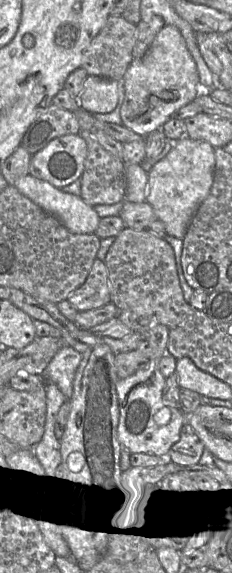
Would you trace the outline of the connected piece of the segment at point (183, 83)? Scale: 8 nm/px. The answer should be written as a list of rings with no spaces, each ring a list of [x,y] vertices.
[[[165,25],[147,52],[131,63],[123,82],[125,98],[120,110],[122,125],[142,137],[161,130],[177,110],[192,103],[198,96],[199,74],[179,29],[174,25]]]

